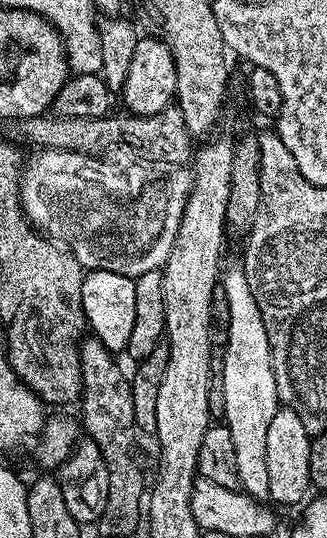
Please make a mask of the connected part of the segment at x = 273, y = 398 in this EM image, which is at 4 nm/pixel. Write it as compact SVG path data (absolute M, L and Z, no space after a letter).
M240 264L224 266L219 283L226 289L230 307L230 323L223 346L225 358L219 361L223 369L223 392L226 403L224 425L231 431L235 442L235 467L239 467L239 486L249 496L268 498L267 483L267 430L279 408L275 371L267 327L261 318L259 303L247 283L247 275Z

